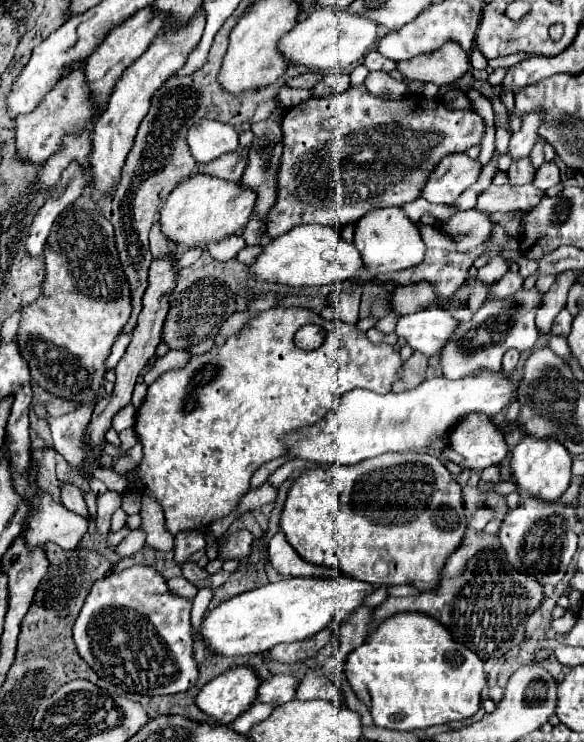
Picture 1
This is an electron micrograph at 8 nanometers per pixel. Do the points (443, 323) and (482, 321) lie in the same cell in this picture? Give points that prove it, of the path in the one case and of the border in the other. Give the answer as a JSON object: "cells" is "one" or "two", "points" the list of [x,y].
{"cells":"two","points":[[437,360],[440,353],[442,353],[442,349],[445,349],[446,345],[450,344],[454,333],[457,333],[458,329],[461,328],[462,322]]}

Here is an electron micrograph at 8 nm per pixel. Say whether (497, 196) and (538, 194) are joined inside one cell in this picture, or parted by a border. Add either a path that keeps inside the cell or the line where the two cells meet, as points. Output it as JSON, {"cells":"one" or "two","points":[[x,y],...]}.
{"cells":"one","points":[[518,189]]}

